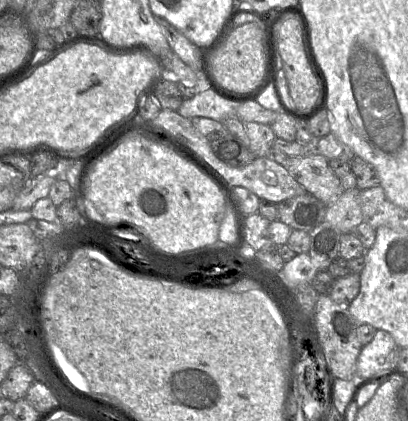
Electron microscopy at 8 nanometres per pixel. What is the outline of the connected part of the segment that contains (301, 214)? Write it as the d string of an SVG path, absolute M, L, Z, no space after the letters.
M308 192L278 204L278 219L292 229L306 232L322 223L326 212L327 205Z

